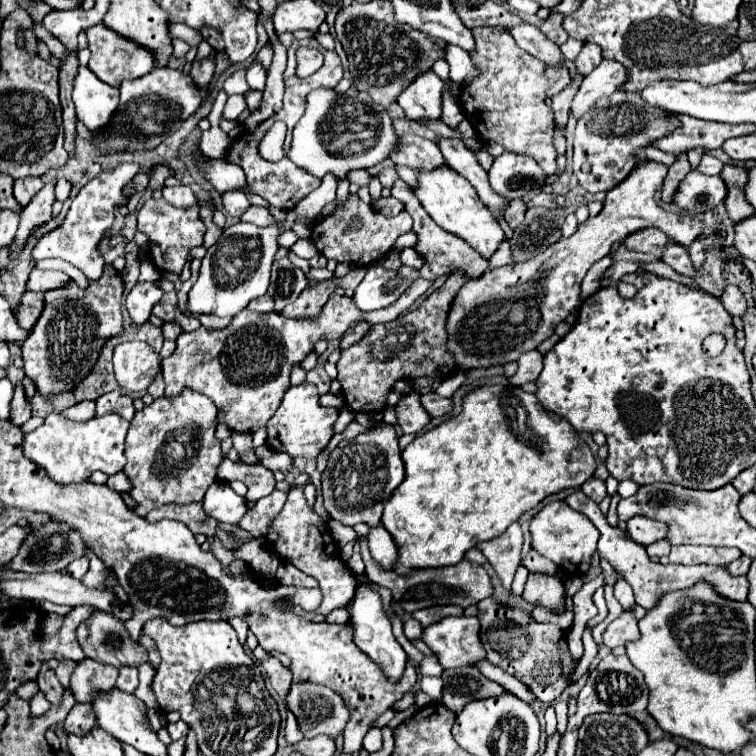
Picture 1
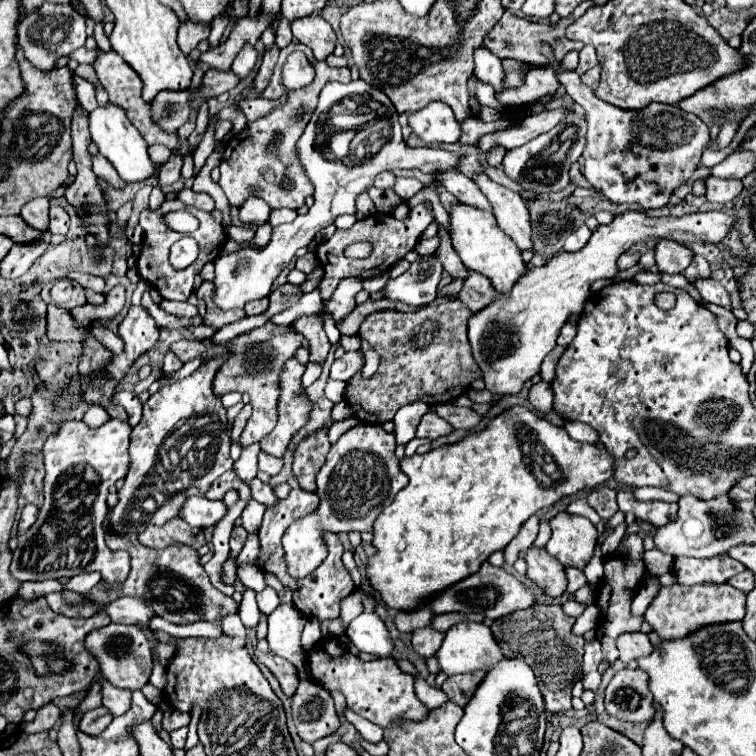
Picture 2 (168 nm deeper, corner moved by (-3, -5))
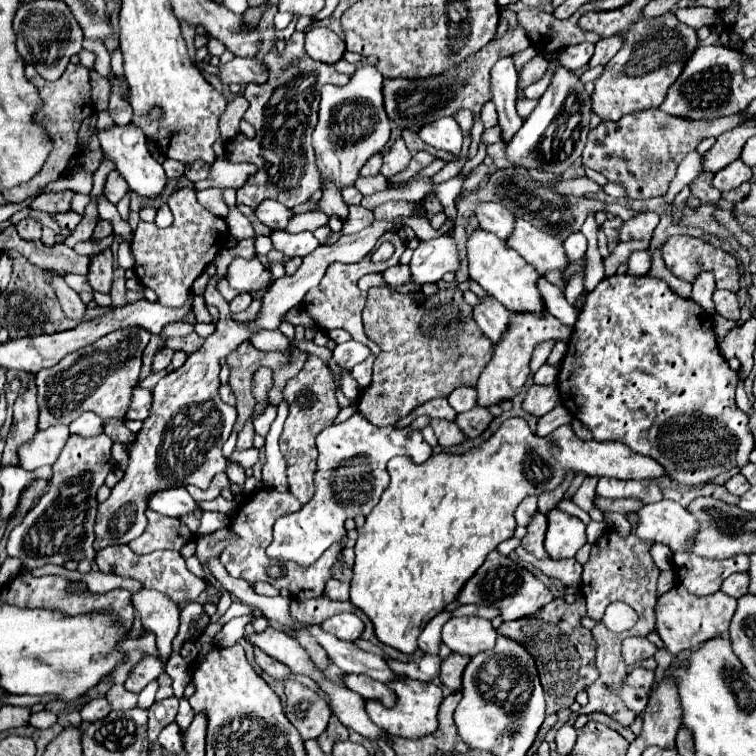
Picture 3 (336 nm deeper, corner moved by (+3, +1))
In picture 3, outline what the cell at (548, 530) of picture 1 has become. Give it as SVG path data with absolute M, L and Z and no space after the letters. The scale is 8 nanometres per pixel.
M554 508L548 512L548 532L546 532L546 552L552 560L574 558L574 554L586 544L586 524L578 518Z

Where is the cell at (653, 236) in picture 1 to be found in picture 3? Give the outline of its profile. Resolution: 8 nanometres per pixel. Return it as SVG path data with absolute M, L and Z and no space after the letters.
M672 236L668 238L668 242L662 248L662 256L666 262L666 268L678 276L680 280L692 284L698 272L712 272L716 278L716 286L722 290L730 290L730 292L738 292L740 290L740 262L730 256L728 252L714 248L712 244L708 244L702 238L692 238L692 236Z

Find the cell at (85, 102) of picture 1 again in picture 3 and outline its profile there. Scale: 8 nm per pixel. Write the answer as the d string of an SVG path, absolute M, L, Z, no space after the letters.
M132 124L114 126L110 130L98 132L98 138L100 138L104 154L116 162L116 170L124 176L124 180L128 182L128 186L130 186L132 192L136 192L138 196L144 196L144 198L152 198L152 200L158 198L164 192L168 178L164 174L162 164L158 164L150 156L148 146L146 146L146 136L144 136L144 132L140 128L136 128Z

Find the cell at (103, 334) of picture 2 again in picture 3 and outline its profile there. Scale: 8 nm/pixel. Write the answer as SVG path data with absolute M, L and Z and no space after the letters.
M48 278L48 280L50 280L50 284L52 284L52 288L54 288L56 296L58 296L58 302L60 302L64 314L66 314L68 318L82 320L86 306L84 306L84 302L80 300L80 296L64 282L64 278Z

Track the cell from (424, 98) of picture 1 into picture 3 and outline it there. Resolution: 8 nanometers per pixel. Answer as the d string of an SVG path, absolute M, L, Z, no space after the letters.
M440 118L440 120L424 126L418 134L428 146L432 146L436 150L444 150L444 152L452 154L454 158L460 156L464 138L462 138L460 126L454 118Z

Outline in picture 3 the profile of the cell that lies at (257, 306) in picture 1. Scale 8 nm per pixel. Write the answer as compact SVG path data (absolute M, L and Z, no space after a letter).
M240 294L240 296L236 296L232 302L230 302L230 310L236 314L236 312L242 312L242 310L246 310L248 306L250 306L250 302L252 302L252 294Z

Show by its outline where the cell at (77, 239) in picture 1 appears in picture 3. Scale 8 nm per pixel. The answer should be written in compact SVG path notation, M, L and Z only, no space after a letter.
M66 274L64 280L68 282L70 288L74 288L76 292L92 292L92 286L88 284L86 276L76 276L76 274Z

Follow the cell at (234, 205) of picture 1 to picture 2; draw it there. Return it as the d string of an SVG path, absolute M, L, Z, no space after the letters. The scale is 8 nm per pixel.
M250 196L246 200L246 204L242 204L242 208L238 210L240 220L248 226L258 226L258 224L266 222L268 214L270 214L270 206L266 202L262 202L258 196Z

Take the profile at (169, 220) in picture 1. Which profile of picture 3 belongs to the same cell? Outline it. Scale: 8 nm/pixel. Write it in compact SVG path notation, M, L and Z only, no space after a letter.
M184 188L170 196L168 206L174 214L174 222L168 228L158 228L154 222L140 222L134 238L130 242L130 250L136 258L134 272L138 280L152 288L158 296L158 302L164 306L180 306L188 300L188 290L192 282L204 272L204 268L218 256L218 252L226 246L230 234L224 218L214 216L196 200L194 188Z

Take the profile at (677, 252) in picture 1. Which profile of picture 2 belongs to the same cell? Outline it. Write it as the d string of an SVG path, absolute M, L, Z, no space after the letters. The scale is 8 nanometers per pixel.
M708 278L708 280L694 280L690 282L692 288L696 288L700 292L700 296L706 300L706 302L714 302L714 304L720 304L724 308L730 310L730 298L728 298L728 292L720 286L718 280L714 278Z

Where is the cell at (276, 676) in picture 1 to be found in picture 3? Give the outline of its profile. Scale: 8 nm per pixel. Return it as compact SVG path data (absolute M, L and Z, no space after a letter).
M256 648L256 662L258 662L258 666L266 672L266 674L270 674L272 678L276 678L276 680L286 680L288 676L290 676L290 670L288 670L288 666L284 666L284 664L280 664L280 662L274 662L268 654L264 654L262 650L258 650Z

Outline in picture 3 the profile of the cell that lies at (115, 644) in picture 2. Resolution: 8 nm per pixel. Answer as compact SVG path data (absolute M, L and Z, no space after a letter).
M144 656L142 662L136 664L136 668L132 670L132 674L128 676L128 680L126 680L124 686L126 686L130 692L138 694L138 692L142 692L142 690L146 688L148 682L156 680L162 672L164 672L164 664L160 664L158 658L154 658L154 656Z

